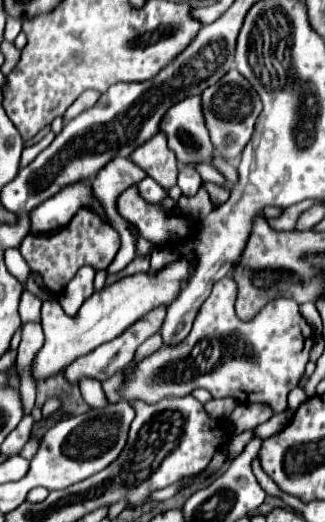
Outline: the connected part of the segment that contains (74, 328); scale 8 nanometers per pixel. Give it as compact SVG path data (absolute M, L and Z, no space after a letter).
M178 259L164 267L160 273L138 273L132 277L124 277L122 281L104 287L104 291L94 293L80 309L78 317L68 317L58 301L44 301L42 303L42 327L46 335L46 343L36 355L34 361L34 379L48 379L58 371L66 369L74 357L86 355L94 351L98 345L112 341L124 329L128 329L138 317L146 315L150 309L158 305L170 305L174 297L180 293L180 281L188 279L190 263L186 259Z

